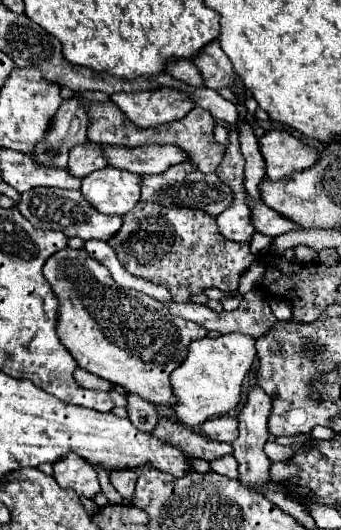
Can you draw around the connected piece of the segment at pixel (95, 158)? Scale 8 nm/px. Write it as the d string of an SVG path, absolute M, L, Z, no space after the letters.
M86 141L78 147L70 149L70 157L68 157L68 169L74 175L82 175L86 177L88 173L106 167L108 159L104 157L104 149L98 143Z

